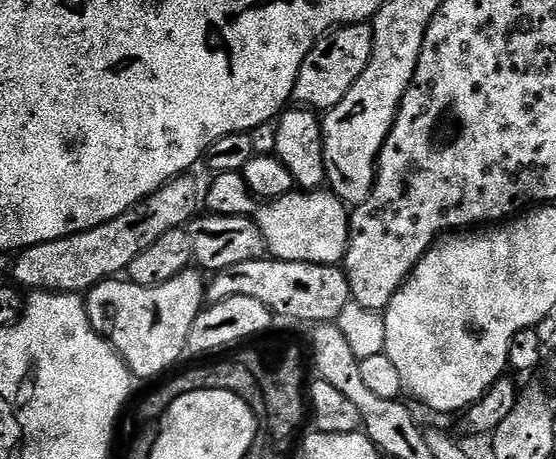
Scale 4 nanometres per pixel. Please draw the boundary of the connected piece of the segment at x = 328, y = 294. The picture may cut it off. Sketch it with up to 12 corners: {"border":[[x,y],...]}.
{"border":[[272,256],[216,271],[208,301],[251,296],[278,319],[336,323],[340,265]]}

